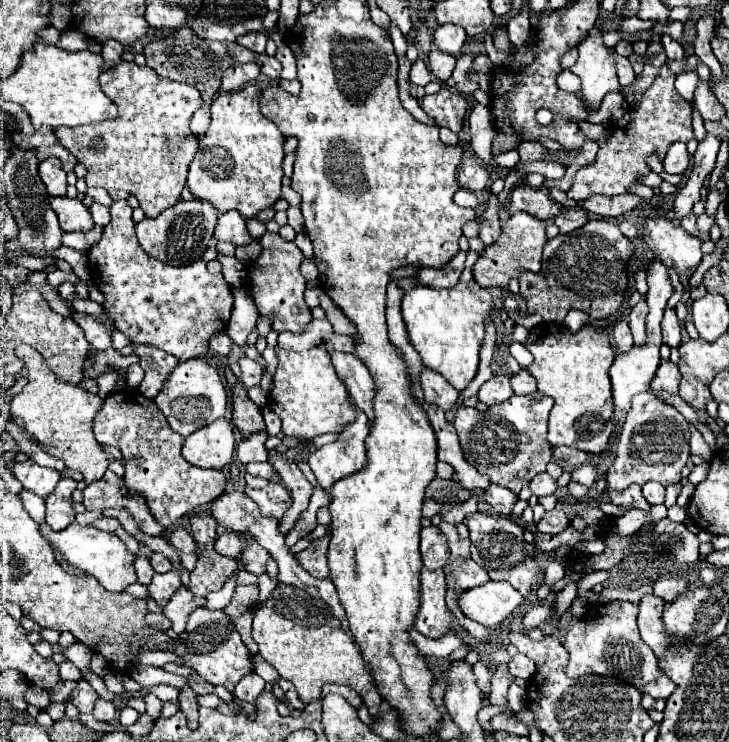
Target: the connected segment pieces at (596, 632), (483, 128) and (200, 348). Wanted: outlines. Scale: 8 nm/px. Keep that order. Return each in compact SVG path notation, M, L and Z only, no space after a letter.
M612 601L594 605L582 619L578 619L572 625L572 629L564 637L562 645L570 653L566 675L568 677L580 677L588 673L612 675L638 687L642 693L648 693L656 699L660 697L668 699L674 693L676 683L660 671L654 651L650 651L650 647L642 643L636 627L636 615L638 615L638 603L630 601Z
M476 104L468 117L470 121L470 131L472 131L472 139L470 145L474 149L474 153L484 161L490 163L492 161L492 139L496 135L494 127L492 127L492 107L490 105Z
M118 199L110 205L112 221L104 227L102 239L88 251L88 269L92 275L94 285L104 293L104 311L114 321L116 329L122 331L132 343L150 343L166 353L178 357L180 361L202 357L208 351L208 341L212 335L226 329L230 311L232 311L232 291L226 281L214 281L212 275L206 271L204 261L194 261L190 267L172 267L158 259L152 259L140 247L134 221L132 221L132 207L126 199Z

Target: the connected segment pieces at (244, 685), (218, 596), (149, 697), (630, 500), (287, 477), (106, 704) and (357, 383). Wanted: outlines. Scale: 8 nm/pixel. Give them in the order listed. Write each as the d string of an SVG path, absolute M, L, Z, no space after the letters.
M246 673L244 679L236 685L234 695L236 695L240 701L244 701L244 703L254 705L256 697L258 697L258 693L260 693L262 689L264 689L264 679L262 679L260 675L256 675L256 673Z
M228 577L228 581L224 583L224 587L218 591L218 593L210 593L210 595L206 595L204 599L206 599L206 609L224 609L228 603L230 603L230 599L232 599L232 593L234 593L234 579L232 577Z
M149 693L144 697L145 705L146 705L146 713L154 719L158 719L160 717L160 713L162 713L163 703L156 697L153 693Z
M632 485L632 487L628 487L628 489L622 491L622 493L608 491L608 495L610 495L610 501L612 501L614 505L624 505L624 507L628 507L628 509L630 509L630 507L638 507L638 509L648 509L648 507L650 507L648 501L642 497L638 485Z
M270 455L270 461L272 461L274 469L278 471L280 479L284 481L284 485L290 491L292 501L294 501L294 505L290 507L290 511L286 511L286 517L280 523L282 527L278 527L280 533L286 535L290 531L290 527L296 523L296 519L300 517L300 513L308 509L312 485L304 477L304 473L298 469L298 465L294 461L288 461L284 455Z
M98 699L96 705L94 705L92 715L94 715L100 723L112 723L112 721L114 721L114 715L116 715L116 707L114 707L110 701Z
M328 351L332 357L332 365L338 373L338 377L344 381L348 387L350 397L354 403L368 415L368 419L374 419L372 411L372 399L374 399L374 381L368 373L366 367L362 367L362 361L356 359L350 353L340 353L340 351Z

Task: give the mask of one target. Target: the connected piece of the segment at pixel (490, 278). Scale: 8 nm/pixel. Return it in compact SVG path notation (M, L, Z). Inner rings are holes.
M518 211L514 215L510 215L510 219L502 225L502 233L498 237L496 243L492 243L490 247L484 249L484 253L480 255L478 263L474 265L472 273L474 273L474 281L480 287L500 287L506 289L510 279L518 279L522 271L532 271L538 273L540 271L540 261L542 261L542 249L546 245L546 221L534 219L532 215Z

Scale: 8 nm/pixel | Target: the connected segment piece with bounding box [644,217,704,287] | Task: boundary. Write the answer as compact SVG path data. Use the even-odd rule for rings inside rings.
M664 217L646 219L644 241L666 267L676 269L680 283L688 287L688 277L698 267L704 255L700 249L702 241L688 235L682 227L674 227Z

